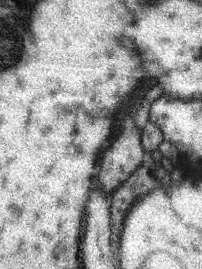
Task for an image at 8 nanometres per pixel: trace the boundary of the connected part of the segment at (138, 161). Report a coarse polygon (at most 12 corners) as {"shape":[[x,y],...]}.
{"shape":[[131,114],[103,152],[99,186],[115,194],[151,158]]}

